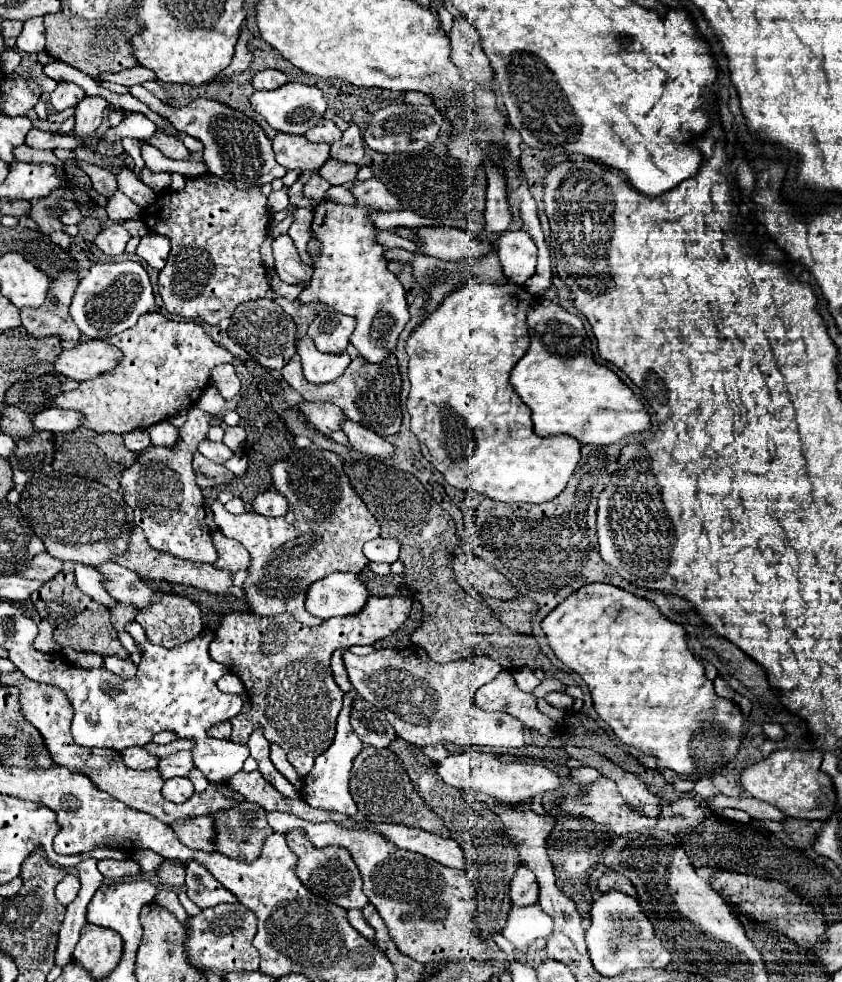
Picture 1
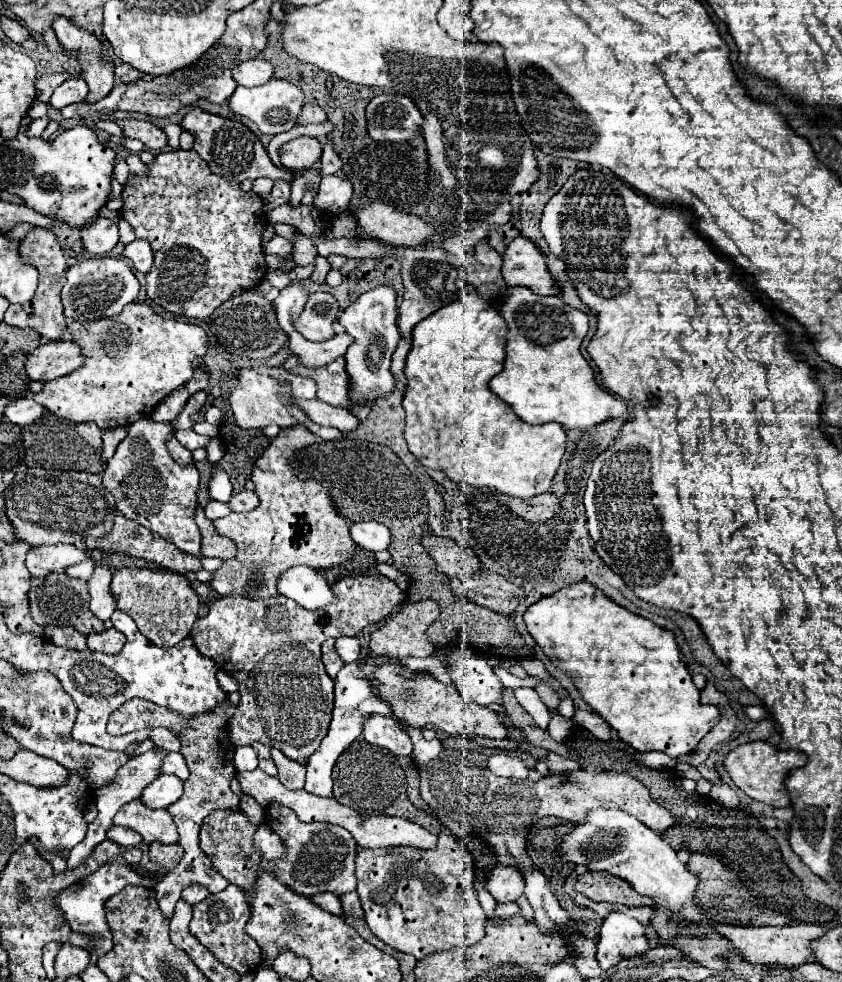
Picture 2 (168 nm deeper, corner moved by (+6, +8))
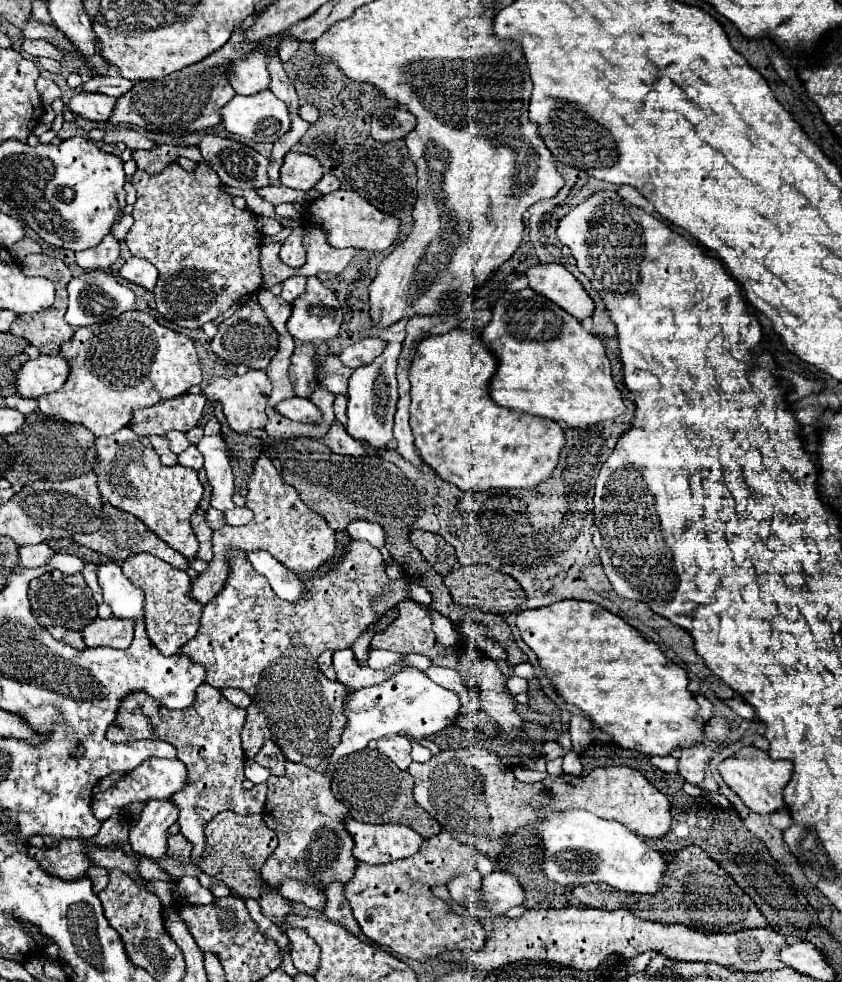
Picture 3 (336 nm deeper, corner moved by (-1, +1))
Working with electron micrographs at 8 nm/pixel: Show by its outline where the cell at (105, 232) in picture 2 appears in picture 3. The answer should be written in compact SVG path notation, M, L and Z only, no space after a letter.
M107 234L97 246L77 252L75 258L85 270L107 270L119 258L119 242L113 234Z

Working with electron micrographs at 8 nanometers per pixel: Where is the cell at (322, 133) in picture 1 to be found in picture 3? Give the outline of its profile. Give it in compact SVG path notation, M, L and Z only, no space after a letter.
M303 104L303 106L299 108L299 114L301 114L301 118L303 118L303 120L307 120L309 124L317 122L317 120L319 120L319 116L321 116L321 112L319 112L313 104Z

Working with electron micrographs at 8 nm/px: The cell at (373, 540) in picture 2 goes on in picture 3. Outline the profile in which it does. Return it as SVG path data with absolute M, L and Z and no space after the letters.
M355 520L349 524L347 528L349 536L353 540L363 540L369 542L375 548L383 548L385 546L385 530L383 526L375 524L375 522L367 522L367 520Z

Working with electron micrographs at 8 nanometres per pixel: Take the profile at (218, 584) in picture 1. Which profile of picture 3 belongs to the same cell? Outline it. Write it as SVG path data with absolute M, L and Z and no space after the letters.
M105 502L105 510L103 510L103 530L97 530L97 532L93 532L93 534L75 534L73 540L79 542L79 544L85 546L85 548L91 548L91 550L95 550L95 552L99 552L99 554L105 554L105 556L109 556L109 558L113 558L113 560L121 560L121 562L127 560L127 558L131 558L131 556L135 556L135 554L147 552L147 554L153 554L153 556L165 560L167 564L171 564L171 566L177 568L177 570L187 570L187 568L189 568L189 560L187 560L183 554L175 552L175 550L173 550L167 542L163 542L159 536L155 536L141 520L137 520L133 514L127 514L127 512L123 512L123 510L113 508L113 506L107 504L107 502Z

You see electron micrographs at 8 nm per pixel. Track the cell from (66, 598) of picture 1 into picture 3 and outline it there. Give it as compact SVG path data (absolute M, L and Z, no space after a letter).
M57 570L45 572L43 576L31 580L29 600L31 600L33 616L43 628L61 626L61 628L67 628L67 630L81 632L89 622L93 622L97 618L97 602L93 600L91 588L85 584L81 574L65 576Z

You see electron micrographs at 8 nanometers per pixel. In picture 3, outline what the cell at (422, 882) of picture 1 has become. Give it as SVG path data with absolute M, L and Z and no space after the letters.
M443 830L441 834L437 834L437 838L425 840L423 846L419 848L419 852L409 858L389 862L389 864L377 864L377 866L359 862L353 880L345 886L345 896L353 908L353 916L359 922L363 934L367 938L371 938L373 942L377 942L379 946L389 948L397 956L425 962L425 960L431 960L447 950L473 950L473 952L477 952L485 946L485 938L487 938L487 934L483 930L483 922L475 916L463 916L463 914L453 912L453 906L447 900L441 900L433 894L435 886L449 884L455 876L465 874L475 868L477 868L477 848L461 844L449 832Z

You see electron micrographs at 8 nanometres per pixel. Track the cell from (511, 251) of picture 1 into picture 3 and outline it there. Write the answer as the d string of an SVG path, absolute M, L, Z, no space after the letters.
M555 262L535 264L525 270L525 276L529 280L531 290L549 298L577 320L591 316L595 308L593 300L587 296L579 280L565 266Z

